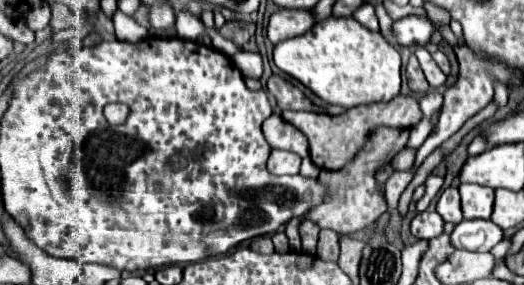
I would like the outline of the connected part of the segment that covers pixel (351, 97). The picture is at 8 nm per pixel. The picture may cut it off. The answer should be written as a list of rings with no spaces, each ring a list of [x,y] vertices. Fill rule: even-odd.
[[[327,18],[317,22],[307,34],[279,42],[273,50],[279,70],[297,78],[327,104],[355,108],[361,104],[389,102],[401,88],[401,56],[381,32],[371,32],[355,18]]]

